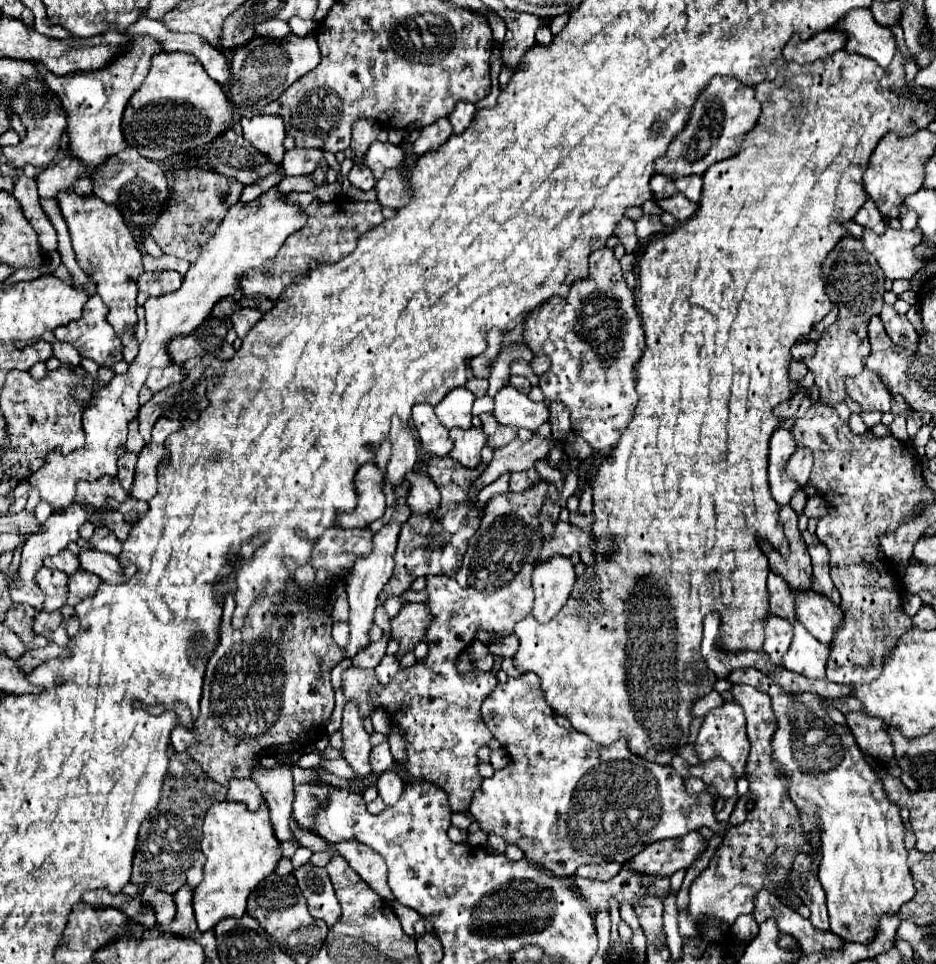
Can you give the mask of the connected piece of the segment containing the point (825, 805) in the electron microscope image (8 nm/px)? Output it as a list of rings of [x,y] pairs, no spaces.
[[[753,667],[733,671],[727,681],[733,685],[753,685],[773,699],[773,713],[777,717],[777,731],[771,741],[773,761],[779,765],[781,777],[789,781],[789,797],[795,801],[801,813],[803,829],[819,833],[819,881],[827,895],[831,931],[845,941],[871,941],[875,937],[879,917],[883,913],[897,913],[899,907],[915,895],[913,877],[907,865],[907,849],[903,843],[907,831],[899,815],[899,805],[891,803],[887,797],[877,769],[865,759],[853,733],[847,727],[837,725],[823,711],[819,697],[817,703],[803,703],[801,693],[793,695],[783,691],[779,685],[775,685],[775,681],[771,681],[769,675]]]

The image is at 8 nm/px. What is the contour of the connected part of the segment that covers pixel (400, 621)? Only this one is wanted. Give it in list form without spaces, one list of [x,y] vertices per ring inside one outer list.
[[[405,603],[401,613],[391,621],[393,639],[399,641],[399,651],[395,653],[401,659],[405,653],[411,653],[419,641],[425,641],[427,625],[431,623],[431,613],[425,603]]]

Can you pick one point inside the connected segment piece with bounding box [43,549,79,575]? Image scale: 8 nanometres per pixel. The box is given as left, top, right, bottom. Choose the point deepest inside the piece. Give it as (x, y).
(67, 562)

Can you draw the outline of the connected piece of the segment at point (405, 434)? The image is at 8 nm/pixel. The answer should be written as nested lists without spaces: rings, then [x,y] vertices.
[[[397,417],[391,419],[391,457],[387,463],[387,471],[385,471],[385,479],[391,487],[399,487],[405,481],[405,475],[413,471],[415,467],[415,459],[417,459],[417,445],[415,445],[415,437],[409,429],[409,425],[401,423]]]

